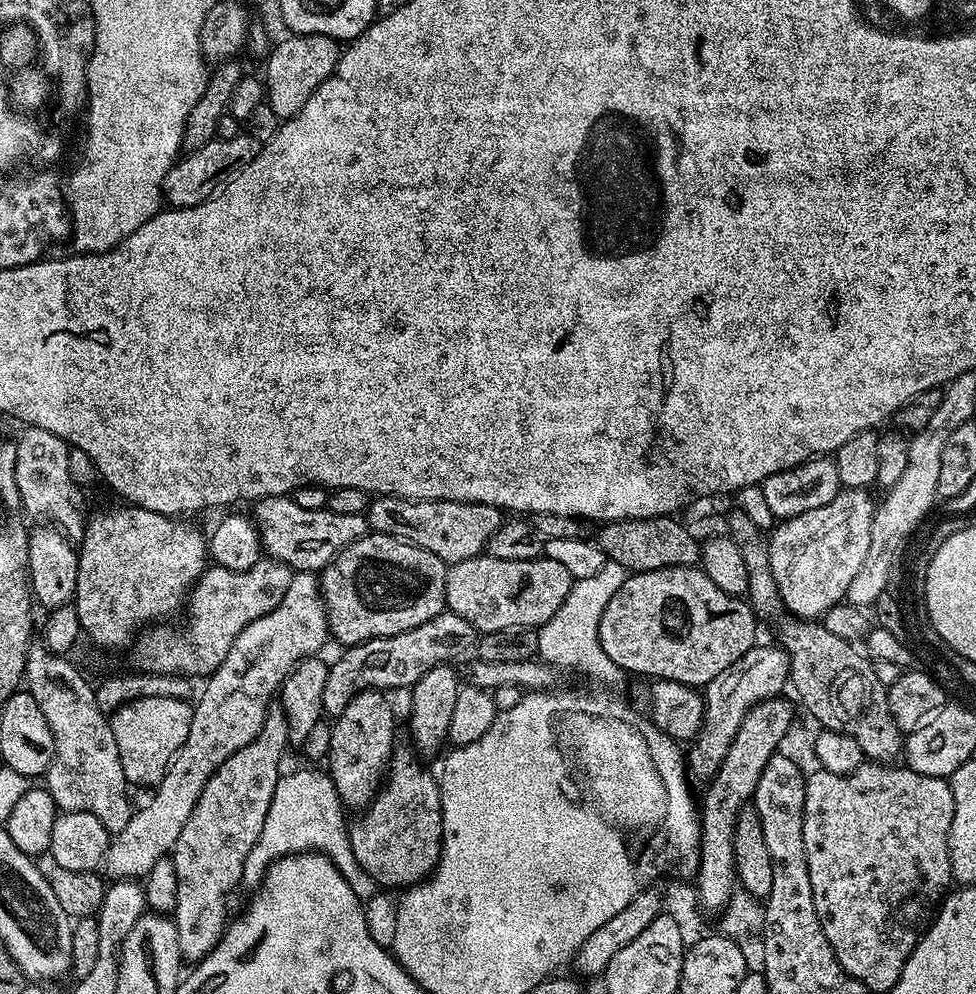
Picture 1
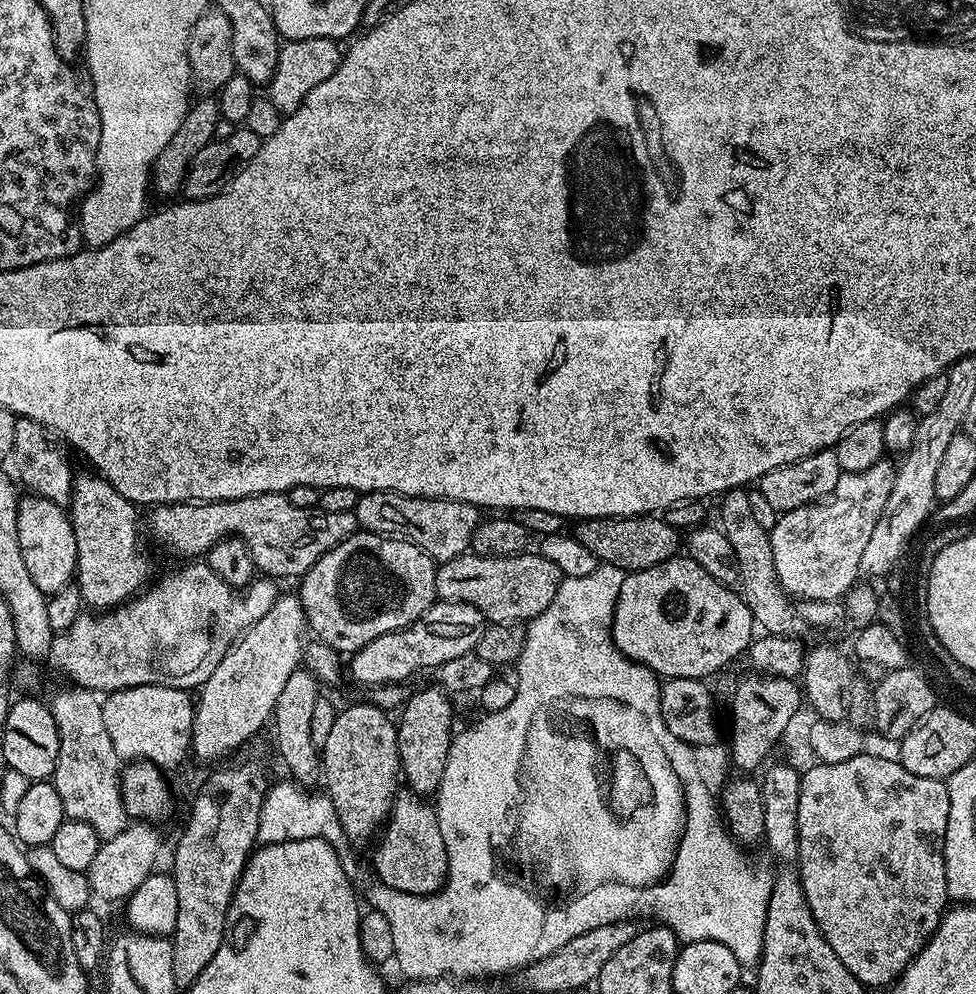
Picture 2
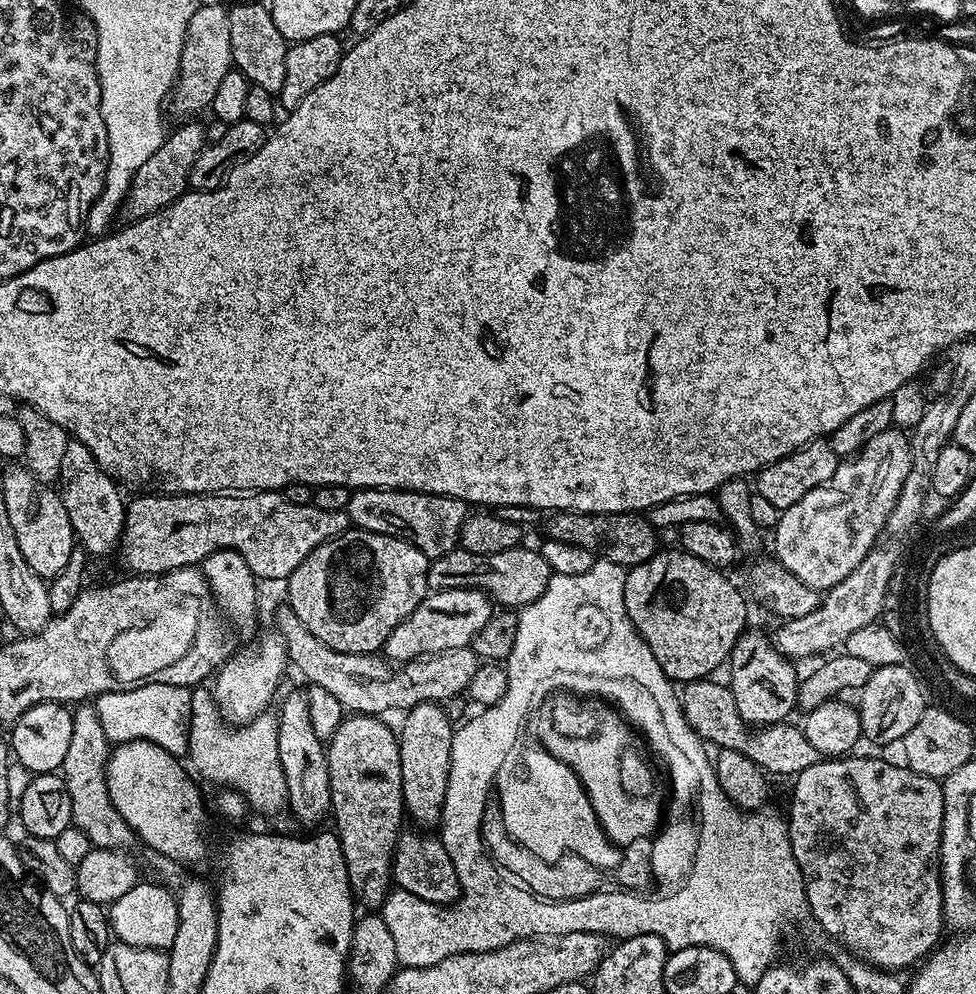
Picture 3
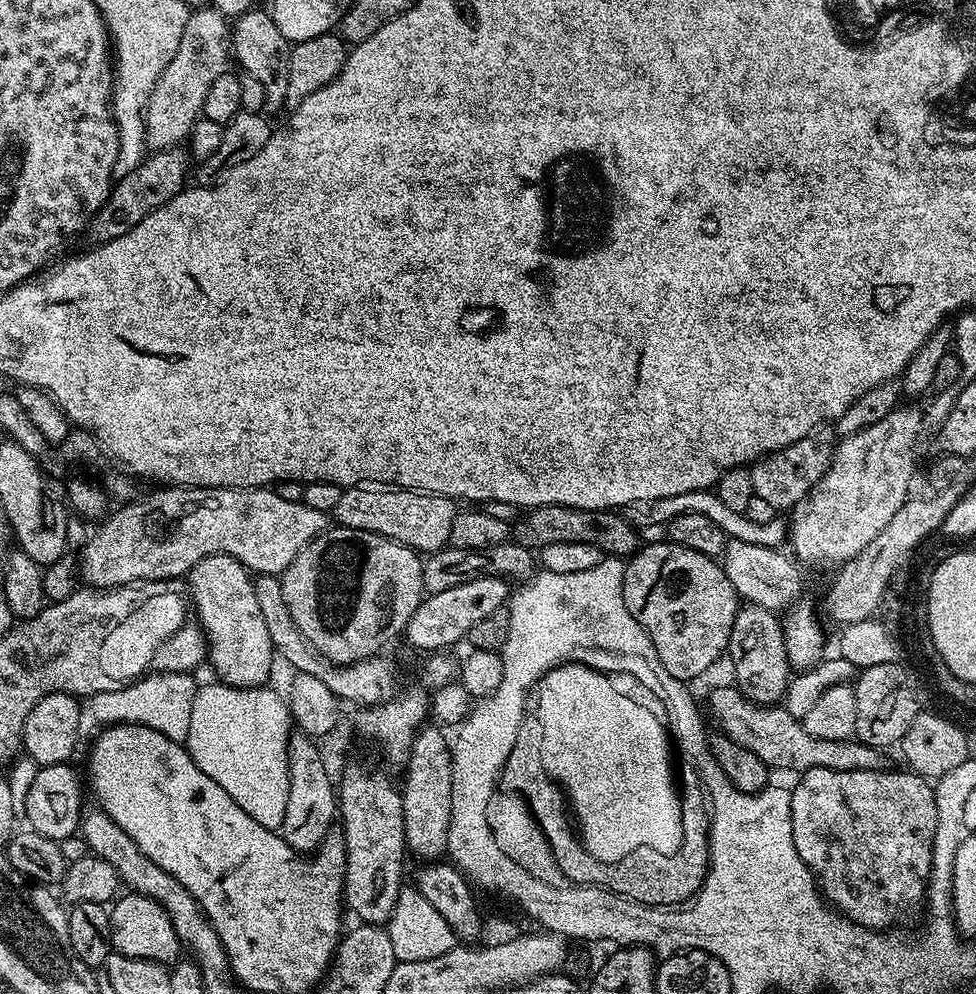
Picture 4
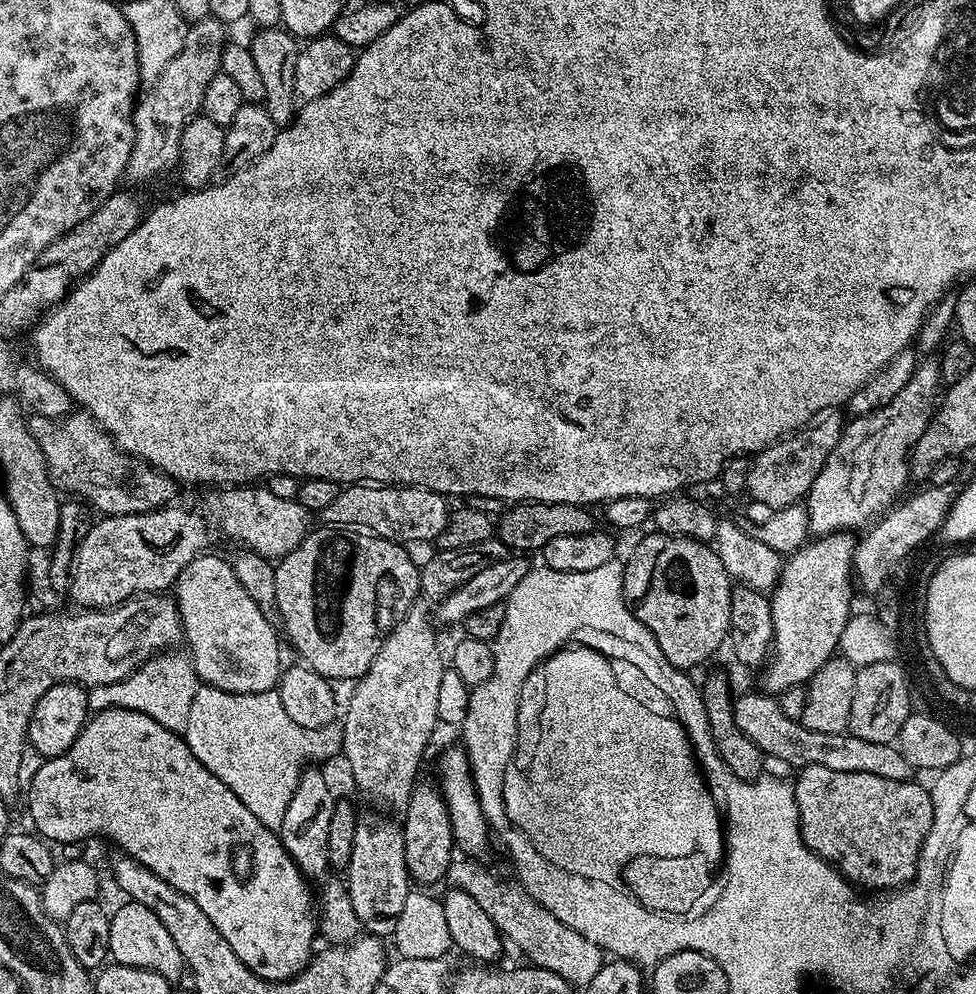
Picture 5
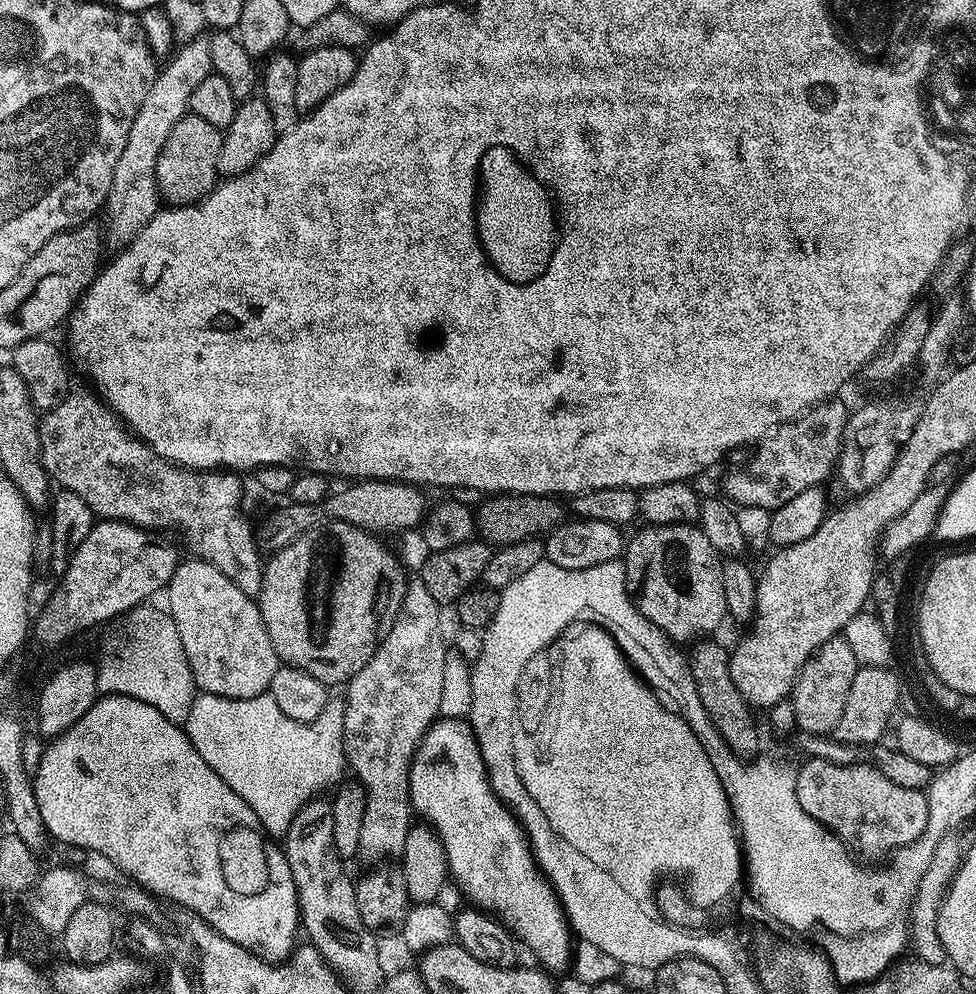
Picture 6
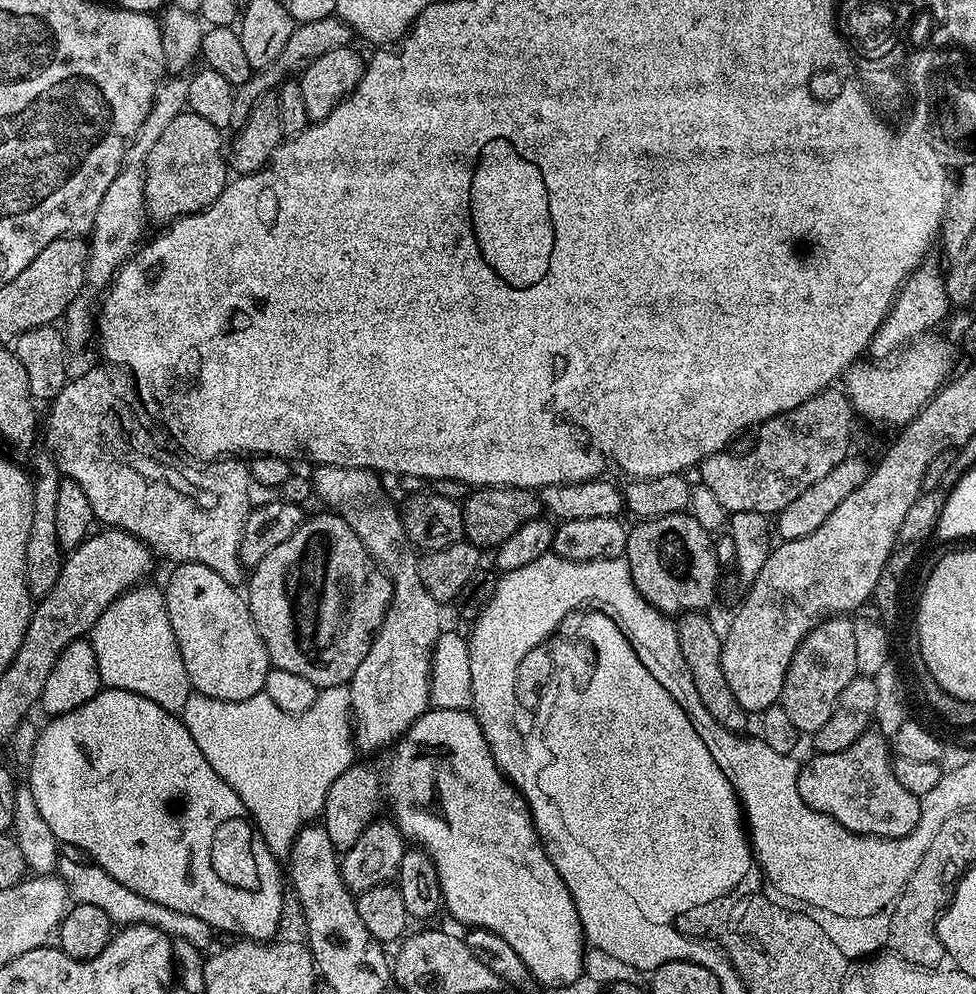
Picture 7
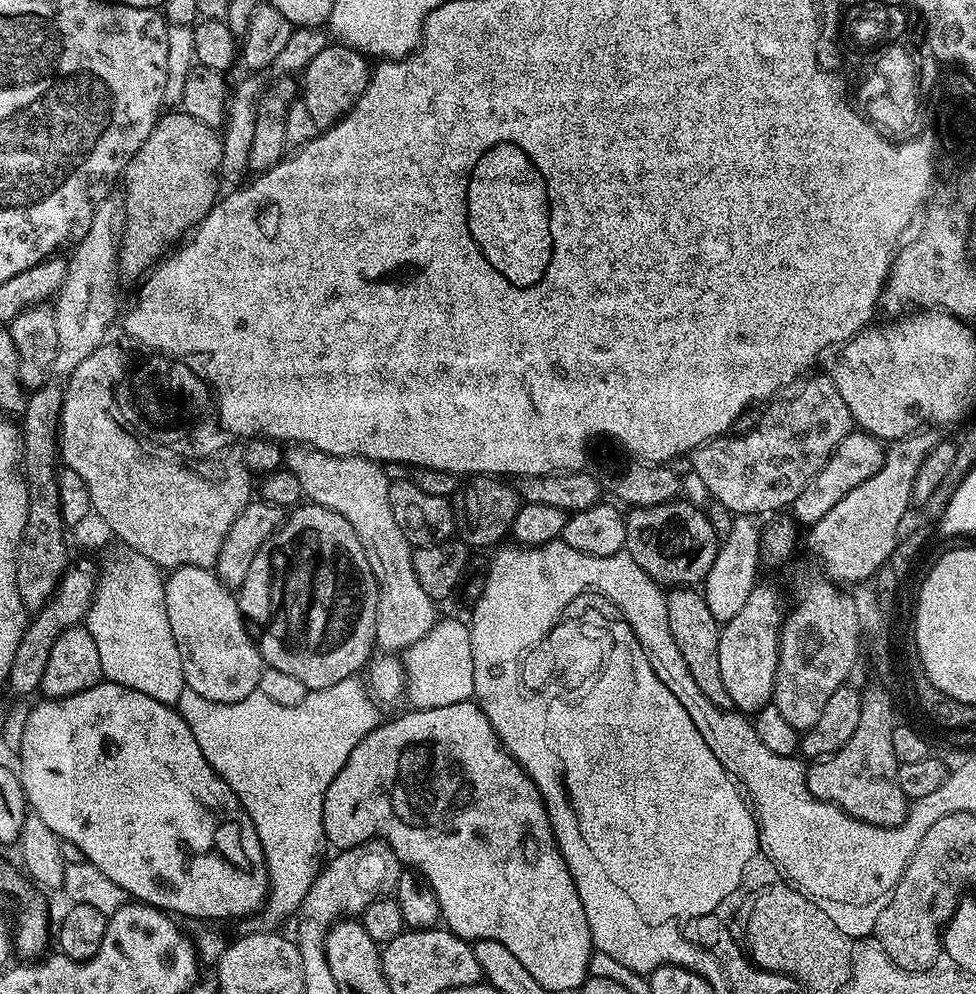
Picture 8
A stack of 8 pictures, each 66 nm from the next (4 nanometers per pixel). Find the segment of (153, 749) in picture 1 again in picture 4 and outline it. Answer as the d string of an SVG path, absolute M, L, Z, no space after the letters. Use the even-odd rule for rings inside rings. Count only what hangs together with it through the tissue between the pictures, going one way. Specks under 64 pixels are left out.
M163 670L145 674L122 690L99 692L91 696L92 716L100 726L141 724L150 730L158 730L158 734L166 734L166 738L174 742L184 744L190 734L190 710L194 706L194 694L198 687L198 680L194 677L186 672Z

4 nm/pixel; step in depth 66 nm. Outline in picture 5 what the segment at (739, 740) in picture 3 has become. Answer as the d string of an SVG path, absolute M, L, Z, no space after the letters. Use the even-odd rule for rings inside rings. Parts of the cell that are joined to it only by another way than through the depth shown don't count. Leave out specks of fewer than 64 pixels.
M763 691L748 692L745 696L737 695L733 699L734 722L738 722L738 730L764 751L765 757L781 760L784 764L793 764L796 770L806 766L826 766L830 770L843 772L861 772L862 774L878 774L878 778L890 778L890 782L908 782L914 776L914 770L906 758L902 758L899 747L895 743L879 744L866 742L863 738L839 732L838 734L822 734L818 730L810 730L804 723L794 718L786 718L782 714L779 699L775 695Z

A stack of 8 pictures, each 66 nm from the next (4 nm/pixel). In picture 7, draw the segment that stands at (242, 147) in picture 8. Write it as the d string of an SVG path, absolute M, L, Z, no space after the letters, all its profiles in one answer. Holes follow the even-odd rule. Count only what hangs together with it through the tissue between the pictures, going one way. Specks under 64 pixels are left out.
M335 14L326 18L301 21L296 25L294 33L290 34L290 39L286 42L286 47L282 53L278 54L278 58L272 60L264 68L255 69L251 78L235 87L233 113L231 115L232 128L238 130L243 126L254 102L259 97L269 95L288 79L300 75L309 68L311 62L320 58L322 54L329 53L330 50L342 50L349 47L353 43L352 40L354 40L352 27Z

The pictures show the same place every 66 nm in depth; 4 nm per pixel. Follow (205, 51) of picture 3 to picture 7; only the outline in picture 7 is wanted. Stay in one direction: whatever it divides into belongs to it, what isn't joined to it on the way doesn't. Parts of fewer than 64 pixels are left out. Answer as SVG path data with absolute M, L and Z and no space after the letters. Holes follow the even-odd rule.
M168 78L161 83L156 92L154 102L150 106L150 114L146 114L146 122L138 130L138 134L128 145L128 152L124 155L124 162L120 165L114 182L106 189L106 195L98 205L98 214L94 214L94 226L90 233L88 245L88 261L84 267L84 279L87 287L104 290L112 283L125 260L136 251L141 243L140 235L144 232L144 163L154 150L154 142L162 136L162 130L180 112L188 106L188 80L184 78ZM172 79L172 80L171 80ZM92 239L92 240L91 240ZM140 240L140 241L139 241Z

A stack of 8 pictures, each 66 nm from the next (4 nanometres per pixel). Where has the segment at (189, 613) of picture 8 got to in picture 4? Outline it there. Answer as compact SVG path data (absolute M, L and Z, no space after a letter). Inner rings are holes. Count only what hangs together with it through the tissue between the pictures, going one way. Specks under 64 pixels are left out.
M226 554L202 558L202 562L198 562L188 572L186 592L190 597L195 619L204 633L207 663L212 663L213 670L220 675L217 677L232 688L259 688L267 685L268 675L272 672L274 649L270 642L270 634L266 630L266 622L262 622L262 610L258 610L256 585L244 564Z

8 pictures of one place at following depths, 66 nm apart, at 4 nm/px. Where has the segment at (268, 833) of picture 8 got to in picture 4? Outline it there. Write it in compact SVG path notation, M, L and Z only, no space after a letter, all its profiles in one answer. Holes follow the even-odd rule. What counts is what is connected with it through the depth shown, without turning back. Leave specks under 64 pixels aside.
M223 682L215 683L201 683L194 694L190 734L186 741L188 753L194 758L198 770L214 778L214 782L218 782L218 786L222 786L222 790L226 790L226 794L230 794L230 798L234 798L234 802L254 818L254 822L278 830L286 818L286 798L290 798L288 741L294 732L285 697L281 693L279 696L272 686L232 688Z

